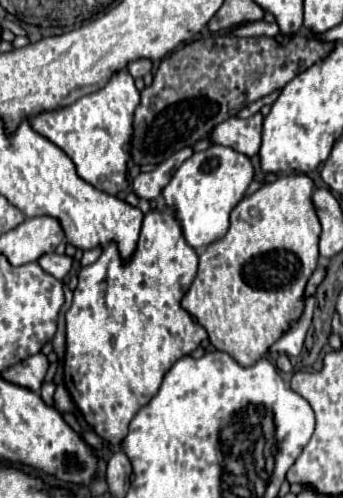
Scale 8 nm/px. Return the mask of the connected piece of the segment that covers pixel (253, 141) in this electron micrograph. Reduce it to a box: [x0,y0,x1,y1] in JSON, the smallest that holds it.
[212,113,262,157]

